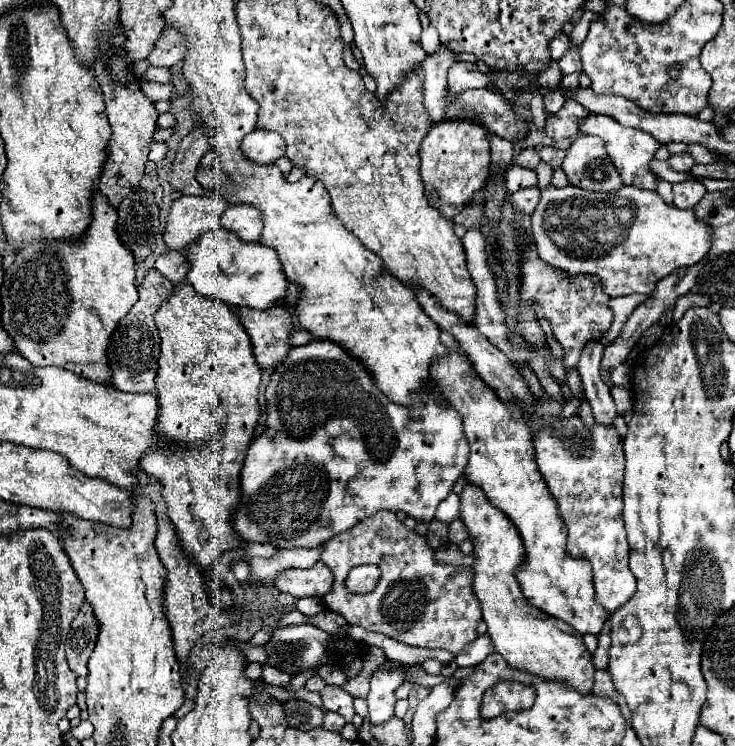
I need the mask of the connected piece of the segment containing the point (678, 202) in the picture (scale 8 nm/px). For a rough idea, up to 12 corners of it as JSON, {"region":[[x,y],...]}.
{"region":[[700,181],[674,183],[674,205],[692,209],[706,195]]}

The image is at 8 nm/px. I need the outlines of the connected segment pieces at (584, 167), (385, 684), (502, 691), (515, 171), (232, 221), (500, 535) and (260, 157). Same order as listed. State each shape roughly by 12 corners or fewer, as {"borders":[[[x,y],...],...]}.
{"borders":[[[580,135],[562,163],[568,181],[612,191],[622,179],[604,141]],[[384,667],[370,679],[370,719],[380,725],[394,717],[396,689],[404,673]],[[500,681],[484,693],[482,717],[530,709],[532,685]],[[510,165],[506,187],[510,193],[538,187],[536,171]],[[228,205],[220,229],[244,243],[260,239],[260,213],[252,205]],[[470,483],[460,519],[472,589],[514,669],[590,693],[580,633],[528,605],[512,521]],[[256,129],[244,139],[254,163],[270,165],[284,157],[278,133]]]}

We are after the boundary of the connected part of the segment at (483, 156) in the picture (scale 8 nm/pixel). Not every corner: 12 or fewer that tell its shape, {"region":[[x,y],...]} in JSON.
{"region":[[442,121],[418,149],[426,199],[454,219],[490,173],[488,129]]}

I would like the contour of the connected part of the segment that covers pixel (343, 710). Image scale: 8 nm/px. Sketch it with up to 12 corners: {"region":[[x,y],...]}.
{"region":[[342,687],[320,691],[324,709],[347,722],[354,717],[354,699]]}

